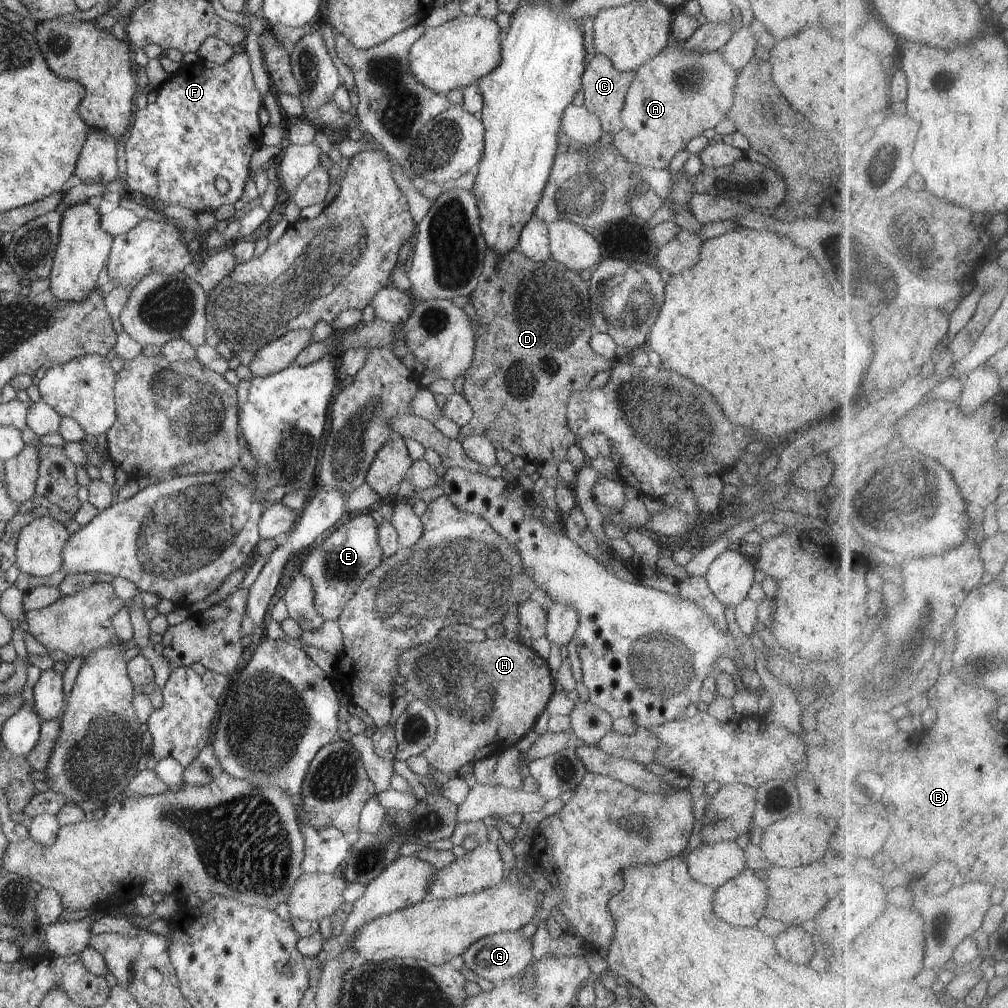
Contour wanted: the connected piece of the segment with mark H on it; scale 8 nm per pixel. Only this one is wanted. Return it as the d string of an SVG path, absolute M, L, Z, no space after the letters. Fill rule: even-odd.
M436 636L429 643L418 645L416 648L408 649L399 656L399 674L406 678L405 688L412 692L416 698L425 700L427 705L432 708L437 716L437 731L434 740L430 746L422 752L422 756L426 758L429 767L442 772L457 772L461 766L465 764L475 764L478 760L488 758L491 755L500 755L507 748L515 746L516 743L526 736L533 727L539 717L544 712L550 697L555 693L555 685L550 675L547 660L534 652L531 647L523 645L517 639L509 640L502 636L495 639L486 639L481 643L458 644L458 642L450 642Z

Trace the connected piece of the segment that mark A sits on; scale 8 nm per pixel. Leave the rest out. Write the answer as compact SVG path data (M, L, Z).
M664 48L635 72L621 110L623 127L614 135L611 144L628 162L643 167L668 169L672 158L679 150L686 148L686 144L692 138L708 128L714 128L718 122L726 118L733 103L733 92L738 76L739 72L723 59L721 49L714 52L692 53L685 48L675 52Z

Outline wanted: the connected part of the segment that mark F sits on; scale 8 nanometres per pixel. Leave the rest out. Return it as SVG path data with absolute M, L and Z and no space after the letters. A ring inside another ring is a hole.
M243 52L242 54L234 54L234 56L226 62L224 65L217 65L216 63L202 60L198 63L187 65L184 63L176 73L174 73L164 84L161 84L157 91L157 98L152 103L142 103L141 109L136 109L134 112L134 122L129 130L129 134L124 139L124 156L126 157L126 183L125 193L140 192L144 194L146 198L152 198L152 200L158 200L162 204L178 204L178 206L184 206L186 210L191 210L194 214L200 214L200 212L212 212L223 204L234 203L241 198L243 190L245 189L246 178L250 174L250 158L256 150L258 150L262 144L260 137L262 136L262 126L260 126L260 120L258 119L258 112L263 106L263 96L260 95L258 89L254 85L254 79L252 79L252 72L250 71L250 60L248 55ZM216 178L224 178L228 180L229 188L222 194L216 188Z

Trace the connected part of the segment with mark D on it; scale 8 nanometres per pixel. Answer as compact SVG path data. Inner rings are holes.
M487 247L485 252L483 269L479 276L477 287L473 290L470 296L470 302L474 304L477 310L478 319L473 322L475 330L475 351L472 359L472 364L468 367L468 370L463 374L464 384L463 392L464 398L468 401L468 404L472 407L473 417L470 422L467 422L461 427L459 436L460 439L470 435L480 435L486 437L493 445L494 448L499 451L500 449L506 449L511 452L514 457L525 458L527 462L535 465L536 467L543 464L559 464L559 462L566 461L566 452L571 444L577 444L577 436L565 427L567 418L567 404L570 395L574 391L580 391L586 388L586 385L595 374L598 374L602 370L611 370L614 362L609 361L607 358L600 356L597 352L594 352L590 346L589 340L593 335L594 330L592 328L592 318L590 318L590 302L588 302L588 290L586 290L586 282L576 274L566 268L563 264L556 262L554 259L547 260L546 262L534 262L529 258L526 258L521 252L518 252L515 248L508 251L505 255L499 255L495 253L490 247Z

